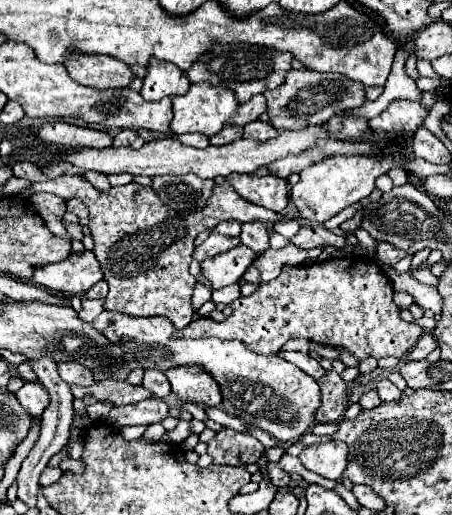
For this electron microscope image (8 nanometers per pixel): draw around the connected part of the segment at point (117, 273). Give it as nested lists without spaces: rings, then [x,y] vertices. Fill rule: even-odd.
[[[58,176],[54,180],[34,182],[30,184],[30,190],[52,192],[64,200],[76,196],[88,206],[90,232],[96,242],[94,254],[102,264],[104,278],[110,286],[108,296],[104,298],[106,310],[130,316],[166,316],[176,330],[186,328],[194,316],[190,298],[196,280],[188,270],[194,252],[194,238],[204,230],[212,230],[222,220],[260,220],[268,224],[282,220],[280,214],[242,200],[242,196],[238,196],[238,192],[234,192],[226,182],[214,188],[204,210],[188,216],[172,212],[150,186],[140,184],[126,184],[100,192],[80,176]]]

